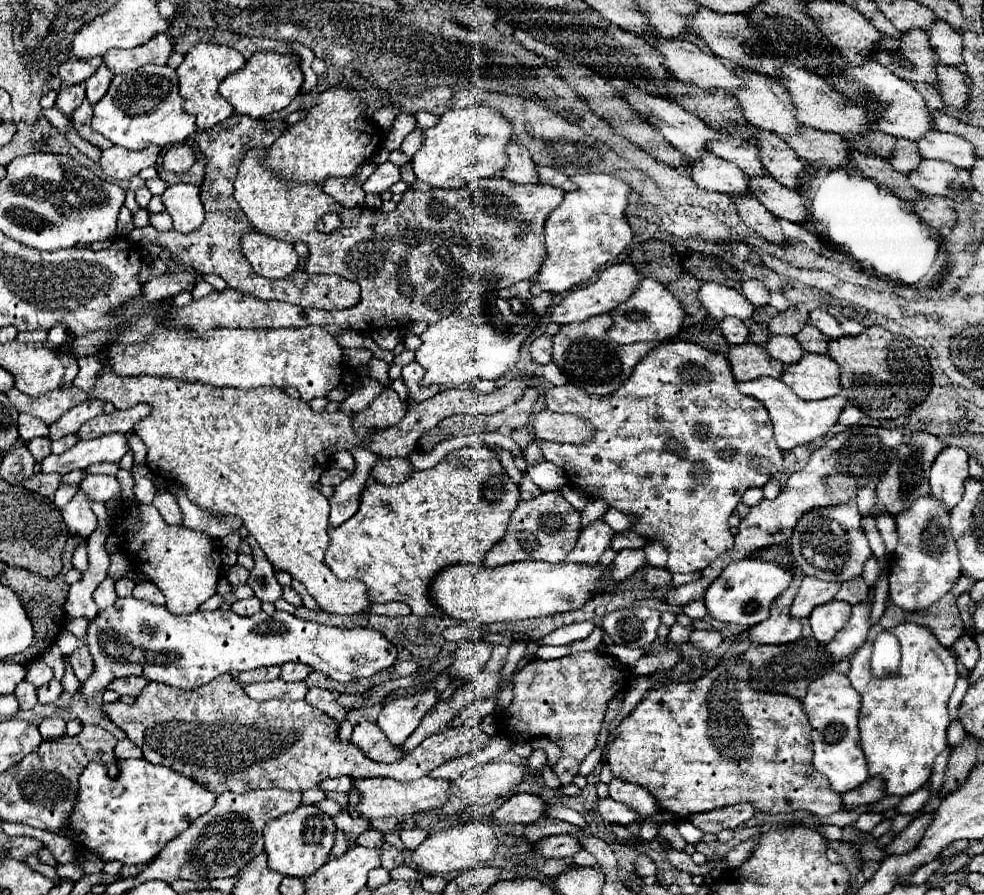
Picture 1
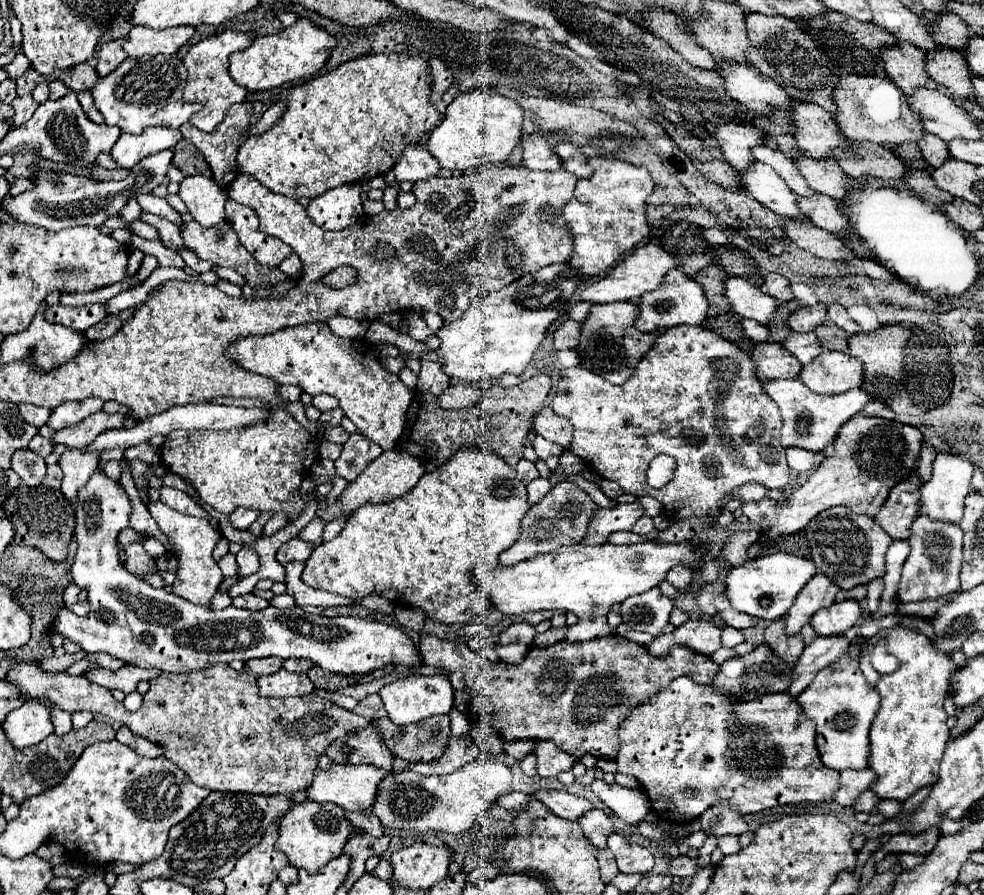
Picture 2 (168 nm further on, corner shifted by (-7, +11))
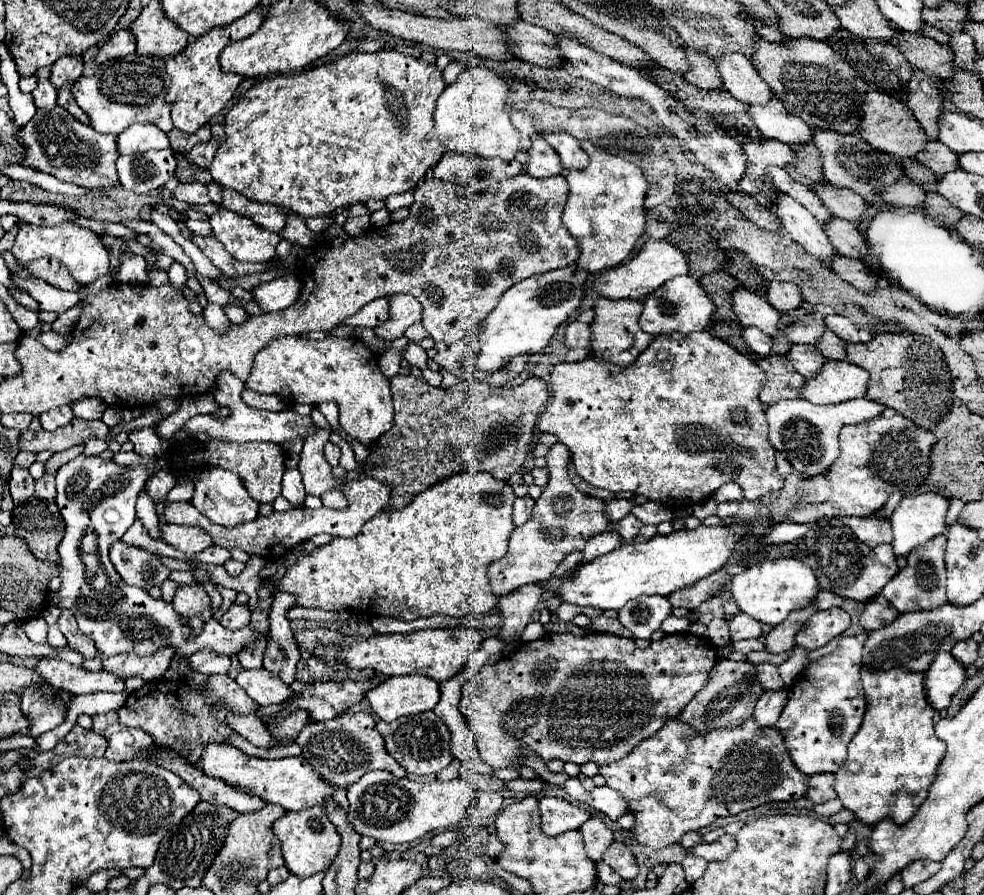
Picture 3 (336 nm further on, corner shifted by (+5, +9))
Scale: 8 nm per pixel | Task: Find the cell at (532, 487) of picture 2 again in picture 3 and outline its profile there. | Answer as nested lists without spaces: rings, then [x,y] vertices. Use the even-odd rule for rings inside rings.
[[[529,494],[523,496],[523,498],[515,498],[515,504],[513,504],[513,524],[515,526],[525,524],[525,520],[529,518],[533,506],[535,506],[535,500]]]

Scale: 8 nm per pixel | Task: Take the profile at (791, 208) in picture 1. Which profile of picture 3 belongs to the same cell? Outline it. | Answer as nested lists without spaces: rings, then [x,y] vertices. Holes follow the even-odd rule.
[[[833,216],[831,222],[823,224],[823,232],[827,232],[827,238],[831,240],[833,248],[843,256],[865,258],[869,254],[861,232],[849,220]]]

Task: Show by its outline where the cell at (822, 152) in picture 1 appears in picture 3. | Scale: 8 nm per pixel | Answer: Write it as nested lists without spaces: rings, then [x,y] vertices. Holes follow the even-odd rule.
[[[903,176],[903,180],[897,180],[891,188],[879,192],[879,196],[885,198],[885,204],[889,206],[923,206],[925,192],[913,180]]]

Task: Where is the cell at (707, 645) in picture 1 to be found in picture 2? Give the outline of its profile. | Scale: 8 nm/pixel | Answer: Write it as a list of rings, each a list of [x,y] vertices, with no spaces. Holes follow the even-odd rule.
[[[725,610],[723,612],[723,624],[727,624],[727,626],[733,626],[733,628],[737,628],[737,630],[745,630],[745,628],[753,628],[755,624],[757,624],[757,620],[755,618],[751,618],[749,614],[743,614],[743,612],[739,612],[739,610]]]

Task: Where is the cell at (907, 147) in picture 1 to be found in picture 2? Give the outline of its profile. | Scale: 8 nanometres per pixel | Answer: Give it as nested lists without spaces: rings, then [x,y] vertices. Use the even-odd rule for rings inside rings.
[[[925,134],[923,140],[919,140],[919,148],[925,158],[925,168],[935,170],[951,158],[951,154],[947,150],[947,142],[943,142],[939,136],[933,136],[933,134]]]

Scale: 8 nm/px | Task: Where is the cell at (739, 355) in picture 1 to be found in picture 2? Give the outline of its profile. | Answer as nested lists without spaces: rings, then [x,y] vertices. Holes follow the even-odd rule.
[[[765,342],[757,344],[753,350],[753,360],[757,362],[757,376],[761,382],[777,380],[777,378],[799,378],[803,364],[789,354],[781,344]]]

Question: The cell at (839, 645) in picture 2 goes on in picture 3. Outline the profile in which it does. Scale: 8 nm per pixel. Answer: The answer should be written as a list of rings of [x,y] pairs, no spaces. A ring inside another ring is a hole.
[[[781,688],[779,692],[763,692],[755,706],[755,720],[761,726],[773,726],[785,702],[787,702],[787,688]]]

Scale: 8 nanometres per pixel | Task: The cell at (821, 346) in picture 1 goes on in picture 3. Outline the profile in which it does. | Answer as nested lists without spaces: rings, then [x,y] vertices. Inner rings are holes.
[[[825,330],[815,346],[827,360],[845,360],[845,342],[839,340],[839,336],[835,336],[831,330]]]

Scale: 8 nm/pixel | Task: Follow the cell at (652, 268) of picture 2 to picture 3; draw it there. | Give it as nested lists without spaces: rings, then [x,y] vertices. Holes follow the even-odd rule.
[[[647,240],[643,244],[643,248],[627,262],[605,270],[593,284],[593,292],[607,298],[607,300],[623,300],[623,298],[631,298],[631,300],[643,300],[643,296],[647,298],[655,288],[659,288],[663,282],[671,280],[673,276],[679,274],[687,274],[689,272],[689,262],[687,258],[681,254],[681,250],[665,240]]]

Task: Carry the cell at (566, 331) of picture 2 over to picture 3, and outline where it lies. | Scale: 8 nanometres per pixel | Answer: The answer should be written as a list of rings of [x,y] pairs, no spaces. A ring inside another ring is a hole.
[[[569,322],[567,324],[565,338],[563,338],[563,344],[567,348],[587,348],[589,340],[591,340],[589,324],[583,324],[583,322]]]

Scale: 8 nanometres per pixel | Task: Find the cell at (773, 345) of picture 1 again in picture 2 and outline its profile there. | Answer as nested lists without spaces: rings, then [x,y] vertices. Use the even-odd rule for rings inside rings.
[[[795,332],[791,338],[785,340],[783,346],[785,346],[801,364],[811,364],[811,362],[823,352],[823,348],[821,348],[815,332],[811,332],[811,334],[797,334],[797,332]]]

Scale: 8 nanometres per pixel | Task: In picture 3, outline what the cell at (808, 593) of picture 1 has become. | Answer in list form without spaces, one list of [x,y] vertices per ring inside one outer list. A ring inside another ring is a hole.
[[[807,604],[807,608],[799,608],[799,612],[791,612],[791,616],[787,616],[787,620],[783,624],[777,624],[775,628],[771,628],[765,638],[767,652],[779,654],[779,652],[793,650],[795,634],[815,614],[815,610],[817,610],[815,604]]]

